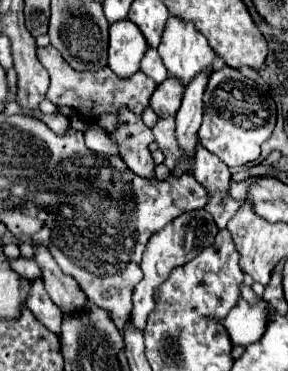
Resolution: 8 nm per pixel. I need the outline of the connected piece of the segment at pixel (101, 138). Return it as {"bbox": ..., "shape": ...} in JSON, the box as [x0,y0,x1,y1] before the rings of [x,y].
{"bbox":[85,126,117,154],"shape":[[[93,126],[85,132],[85,142],[87,142],[87,148],[91,148],[93,152],[117,154],[117,146],[113,146],[113,140],[99,126]]]}

